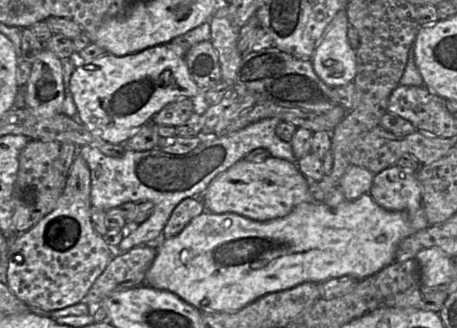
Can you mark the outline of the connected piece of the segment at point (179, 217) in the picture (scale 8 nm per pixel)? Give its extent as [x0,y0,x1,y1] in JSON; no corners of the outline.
[146,197,206,248]

